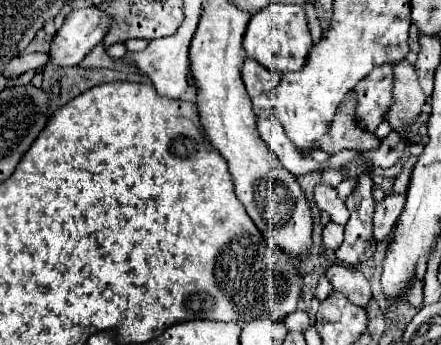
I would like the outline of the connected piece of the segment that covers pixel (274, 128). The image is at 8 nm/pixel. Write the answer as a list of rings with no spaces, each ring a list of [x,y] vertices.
[[[258,119],[258,129],[260,129],[264,141],[268,143],[268,147],[278,155],[280,163],[288,171],[292,171],[296,177],[306,175],[310,171],[320,171],[318,163],[314,163],[312,159],[300,157],[300,153],[294,151],[294,145],[286,139],[286,133],[276,119]]]

